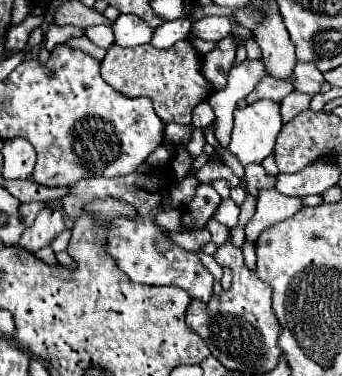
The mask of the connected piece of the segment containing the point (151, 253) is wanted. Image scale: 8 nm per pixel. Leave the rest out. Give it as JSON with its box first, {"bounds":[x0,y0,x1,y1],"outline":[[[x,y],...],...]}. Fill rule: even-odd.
{"bounds":[62,164,214,302],"outline":[[[140,164],[132,174],[114,176],[114,178],[86,178],[68,186],[68,194],[62,198],[62,208],[72,222],[86,212],[86,206],[94,198],[116,198],[136,208],[136,216],[116,216],[110,222],[100,220],[96,214],[92,218],[106,230],[106,252],[118,264],[118,268],[134,282],[146,286],[178,286],[190,294],[190,298],[208,302],[212,298],[214,276],[202,266],[200,258],[194,252],[186,252],[178,244],[166,238],[166,232],[182,232],[182,214],[184,210],[172,208],[170,200],[170,170],[162,164]]]}

